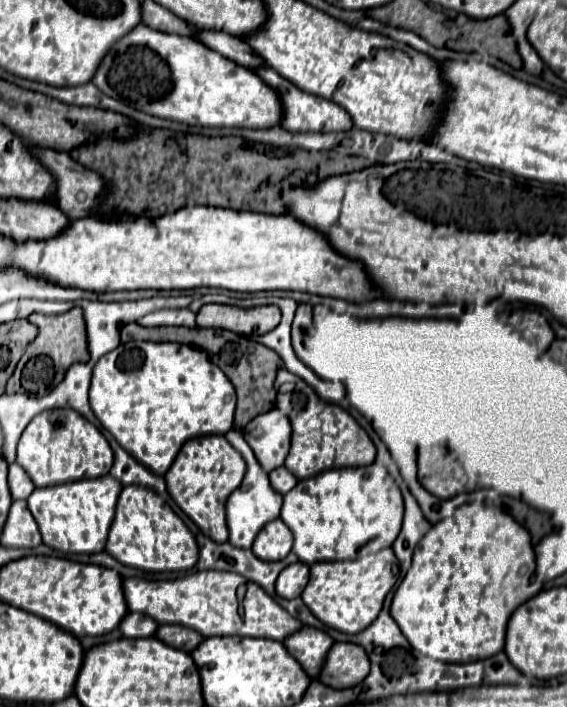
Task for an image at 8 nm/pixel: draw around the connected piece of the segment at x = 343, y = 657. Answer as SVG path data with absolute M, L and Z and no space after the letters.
M335 643L325 655L319 681L333 689L355 687L367 677L369 659L363 647L355 643Z

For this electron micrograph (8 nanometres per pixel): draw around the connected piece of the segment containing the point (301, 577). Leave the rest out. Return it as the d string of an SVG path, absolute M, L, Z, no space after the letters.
M299 561L279 573L277 583L275 583L275 591L283 599L295 599L301 595L307 581L309 581L309 567Z

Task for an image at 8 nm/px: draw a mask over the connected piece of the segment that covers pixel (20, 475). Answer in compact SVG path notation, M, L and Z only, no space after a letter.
M15 463L15 467L9 467L9 487L11 487L13 499L27 499L35 489L35 485L29 479L29 475L25 473L25 469L17 463Z

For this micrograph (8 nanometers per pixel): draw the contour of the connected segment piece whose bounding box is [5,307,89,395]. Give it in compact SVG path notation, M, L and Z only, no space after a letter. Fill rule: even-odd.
M73 307L67 313L61 315L39 315L33 313L29 317L37 327L39 327L39 335L35 337L35 341L29 345L20 361L18 362L14 374L10 378L14 378L14 387L9 387L12 384L8 380L5 392L7 394L15 394L23 391L20 386L19 378L21 378L21 370L23 369L23 379L21 385L35 395L45 395L49 393L53 387L57 387L63 377L65 371L69 369L69 365L77 363L77 361L89 361L89 351L87 351L87 333L85 333L85 321L83 321L83 311L81 307ZM29 361L29 363L27 363ZM27 363L27 365L25 365Z

